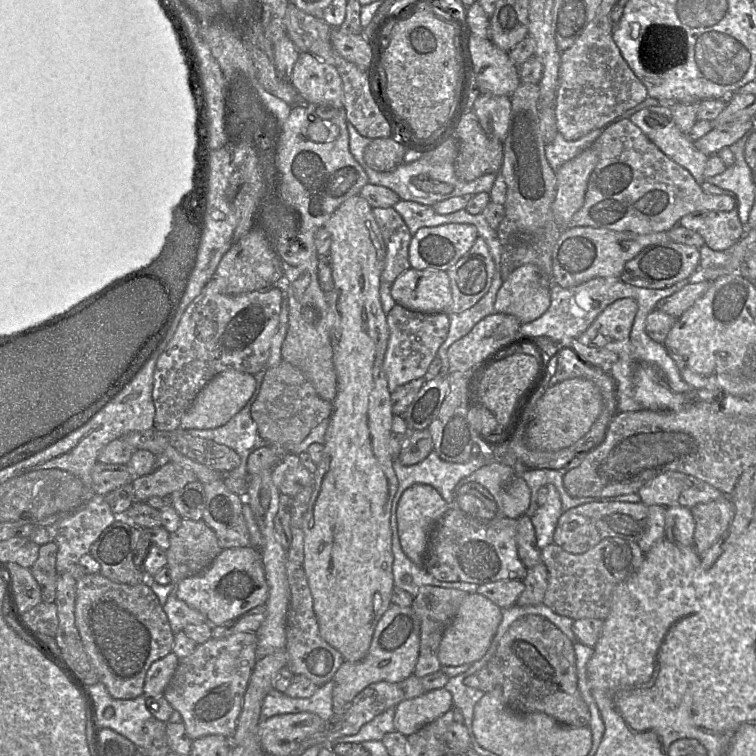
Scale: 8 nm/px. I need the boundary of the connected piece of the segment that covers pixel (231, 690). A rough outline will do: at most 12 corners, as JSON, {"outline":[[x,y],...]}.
{"outline":[[256,633],[211,637],[163,696],[192,741],[231,738]]}

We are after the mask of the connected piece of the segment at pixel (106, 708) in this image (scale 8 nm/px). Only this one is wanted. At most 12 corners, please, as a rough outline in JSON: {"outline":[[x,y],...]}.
{"outline":[[89,685],[97,721],[143,747],[143,724],[153,717],[146,696],[115,699]]}

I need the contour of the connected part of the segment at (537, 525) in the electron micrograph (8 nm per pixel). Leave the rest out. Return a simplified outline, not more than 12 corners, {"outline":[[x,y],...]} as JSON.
{"outline":[[553,484],[546,485],[546,502],[531,521],[537,545],[553,544],[562,503]]}

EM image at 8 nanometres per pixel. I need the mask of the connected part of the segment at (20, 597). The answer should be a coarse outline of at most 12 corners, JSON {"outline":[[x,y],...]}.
{"outline":[[14,562],[12,575],[18,609],[24,613],[42,601],[39,584]]}

